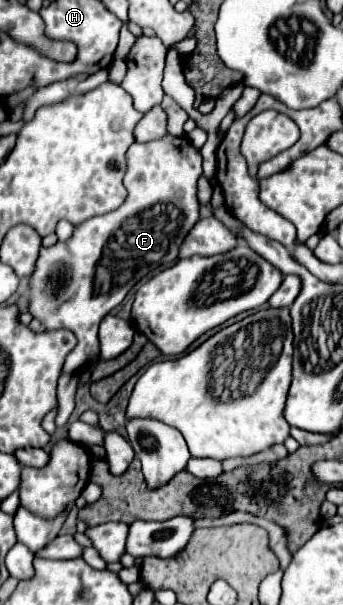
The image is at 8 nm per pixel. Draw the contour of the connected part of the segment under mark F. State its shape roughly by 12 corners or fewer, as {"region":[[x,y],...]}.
{"region":[[126,151],[126,201],[42,247],[28,311],[100,353],[98,325],[198,221],[202,155]]}

